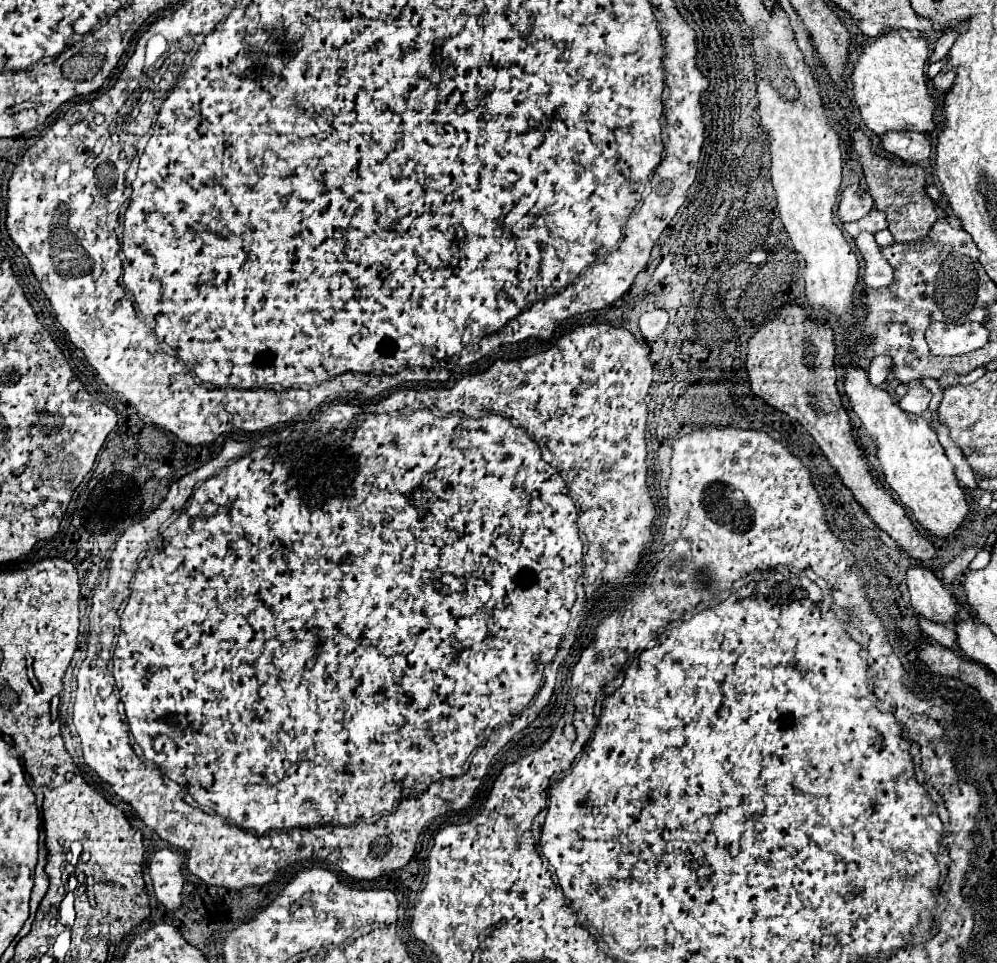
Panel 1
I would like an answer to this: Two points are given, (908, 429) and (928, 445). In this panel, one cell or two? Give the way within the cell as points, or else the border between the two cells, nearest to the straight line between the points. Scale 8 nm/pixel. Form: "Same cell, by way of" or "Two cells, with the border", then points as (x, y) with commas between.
Same cell, by way of (916, 439)

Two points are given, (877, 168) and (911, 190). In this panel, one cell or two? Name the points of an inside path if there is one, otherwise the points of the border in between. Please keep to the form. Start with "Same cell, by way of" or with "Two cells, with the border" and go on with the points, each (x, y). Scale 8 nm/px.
Same cell, by way of (895, 184)

